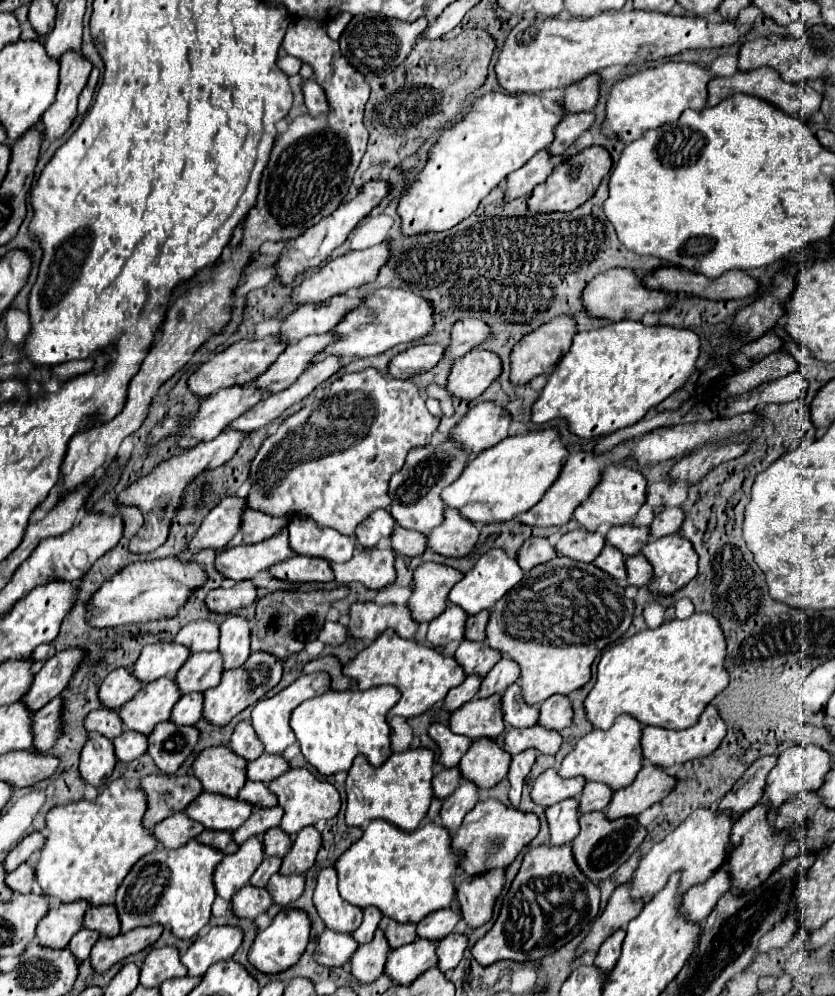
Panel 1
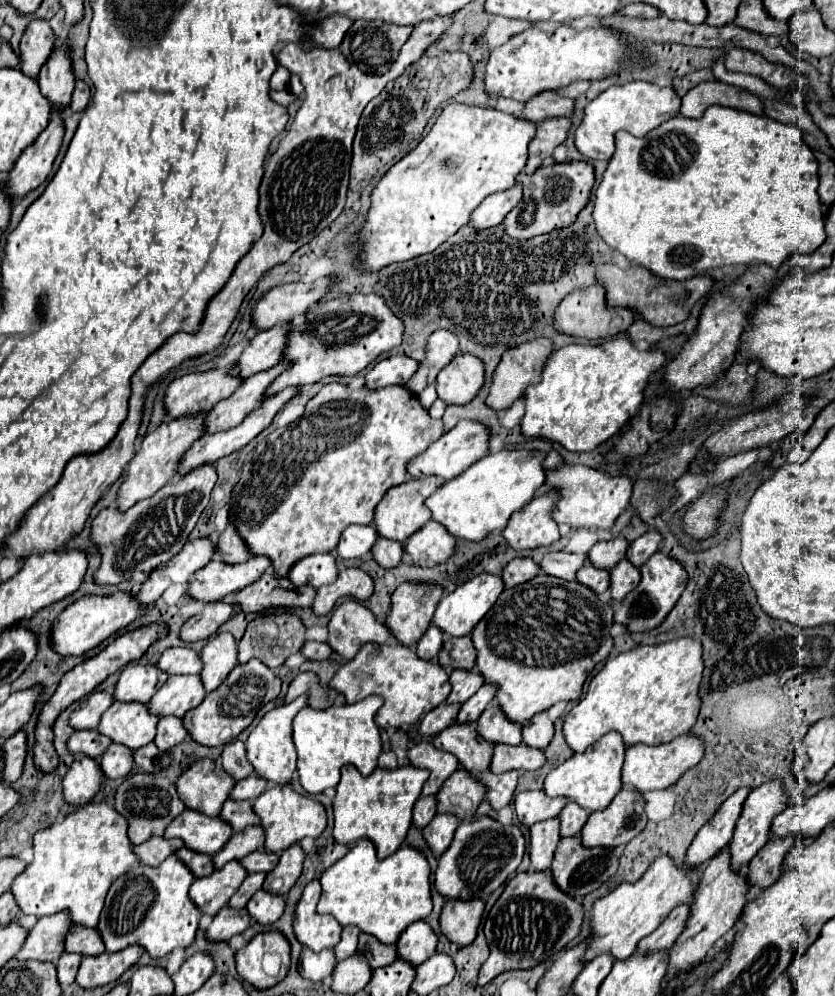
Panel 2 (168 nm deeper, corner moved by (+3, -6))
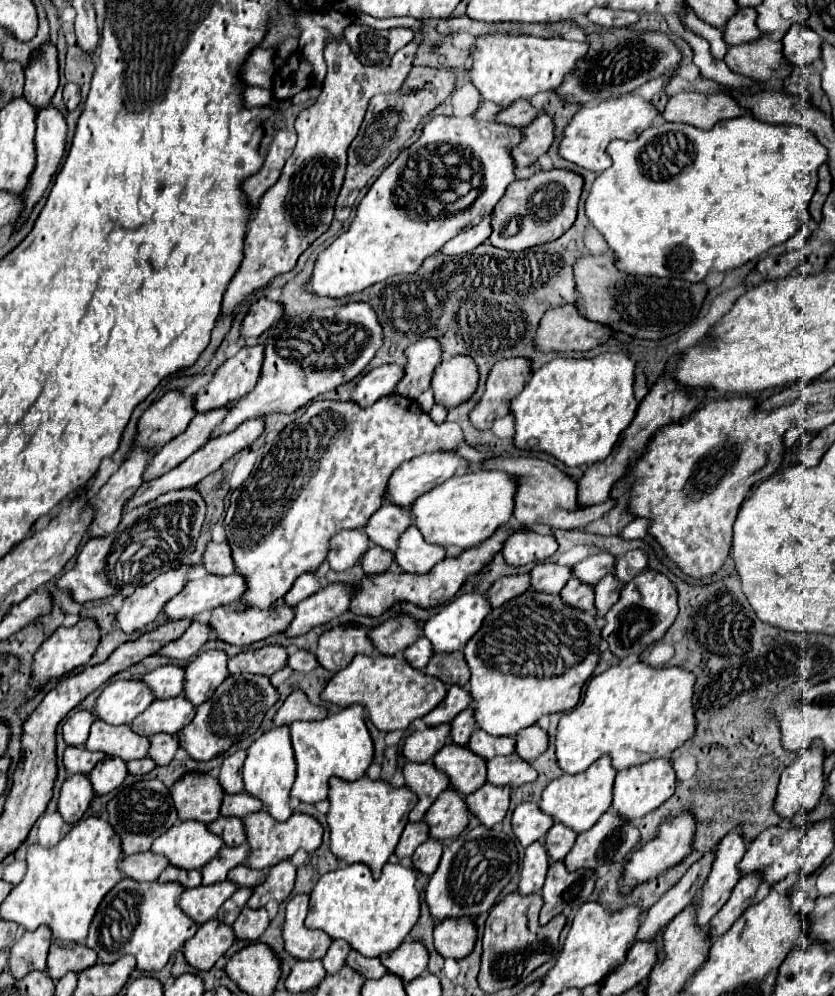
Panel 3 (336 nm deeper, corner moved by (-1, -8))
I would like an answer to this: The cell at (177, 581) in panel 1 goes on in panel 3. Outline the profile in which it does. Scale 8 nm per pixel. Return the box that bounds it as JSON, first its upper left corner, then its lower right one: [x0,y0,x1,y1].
[27,618,101,696]

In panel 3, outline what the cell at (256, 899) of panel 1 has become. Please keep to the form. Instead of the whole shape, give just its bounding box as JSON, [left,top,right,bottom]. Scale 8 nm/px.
[183,918,233,970]

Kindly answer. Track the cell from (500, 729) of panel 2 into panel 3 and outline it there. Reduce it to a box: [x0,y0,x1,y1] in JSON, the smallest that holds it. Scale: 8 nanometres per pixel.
[469,728,515,760]

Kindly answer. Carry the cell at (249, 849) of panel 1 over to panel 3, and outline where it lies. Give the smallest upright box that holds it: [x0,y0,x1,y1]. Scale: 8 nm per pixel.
[179,880,239,924]

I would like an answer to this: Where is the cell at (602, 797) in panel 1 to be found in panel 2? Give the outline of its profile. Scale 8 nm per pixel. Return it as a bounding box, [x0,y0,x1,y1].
[559,806,589,838]

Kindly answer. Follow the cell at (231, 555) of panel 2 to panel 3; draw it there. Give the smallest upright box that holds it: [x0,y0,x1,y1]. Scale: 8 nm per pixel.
[203,542,235,576]

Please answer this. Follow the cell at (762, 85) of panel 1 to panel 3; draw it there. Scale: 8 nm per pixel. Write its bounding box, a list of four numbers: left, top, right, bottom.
[663,92,749,130]

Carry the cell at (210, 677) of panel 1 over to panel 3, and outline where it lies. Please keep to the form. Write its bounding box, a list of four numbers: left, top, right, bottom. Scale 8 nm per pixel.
[131,696,195,736]

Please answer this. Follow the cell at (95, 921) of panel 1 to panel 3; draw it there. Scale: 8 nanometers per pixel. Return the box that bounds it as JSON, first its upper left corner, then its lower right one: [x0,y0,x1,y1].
[47,940,97,980]

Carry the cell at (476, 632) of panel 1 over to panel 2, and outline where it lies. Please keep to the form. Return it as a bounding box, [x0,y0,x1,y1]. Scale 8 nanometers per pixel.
[439,636,475,670]

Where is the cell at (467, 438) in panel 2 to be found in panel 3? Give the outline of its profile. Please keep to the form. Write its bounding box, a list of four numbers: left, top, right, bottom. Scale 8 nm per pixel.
[387,452,469,504]

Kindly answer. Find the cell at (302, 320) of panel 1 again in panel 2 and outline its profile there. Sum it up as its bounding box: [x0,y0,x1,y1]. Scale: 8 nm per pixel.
[235,326,289,380]

